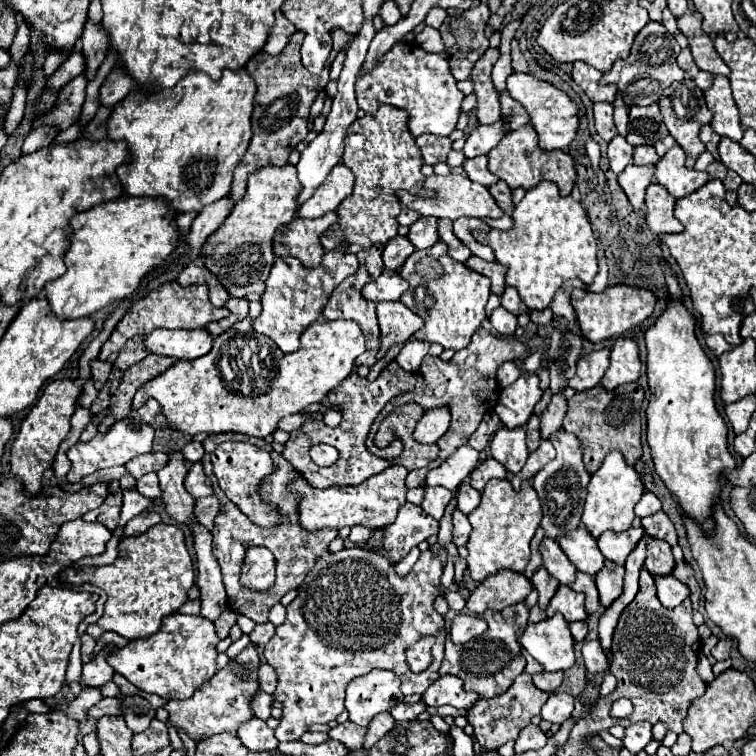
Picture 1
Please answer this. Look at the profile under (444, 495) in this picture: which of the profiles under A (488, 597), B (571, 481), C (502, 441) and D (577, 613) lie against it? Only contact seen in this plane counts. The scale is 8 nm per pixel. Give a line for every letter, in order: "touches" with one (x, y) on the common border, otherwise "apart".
A: apart
B: apart
C: apart
D: apart

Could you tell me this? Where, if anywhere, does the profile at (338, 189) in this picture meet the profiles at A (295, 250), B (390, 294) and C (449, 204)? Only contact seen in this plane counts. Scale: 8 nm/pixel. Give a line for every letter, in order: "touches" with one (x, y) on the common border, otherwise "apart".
A: touches (316, 216)
B: apart
C: apart

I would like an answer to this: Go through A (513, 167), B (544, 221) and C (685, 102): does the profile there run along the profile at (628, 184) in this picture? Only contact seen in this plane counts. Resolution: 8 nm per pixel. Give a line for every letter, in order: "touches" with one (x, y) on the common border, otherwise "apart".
A: apart
B: apart
C: apart

